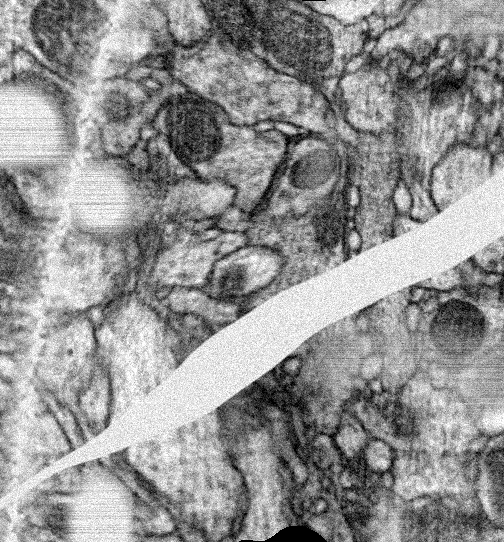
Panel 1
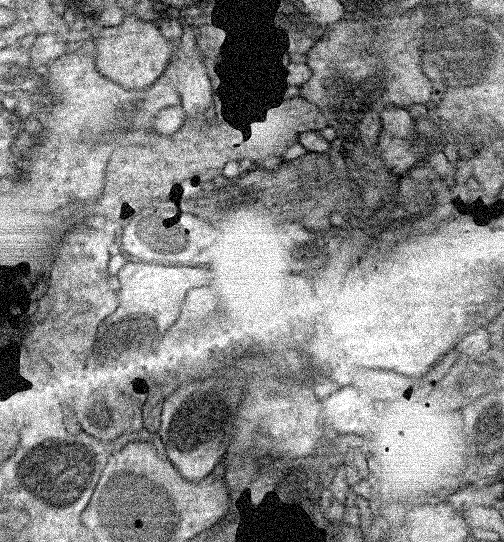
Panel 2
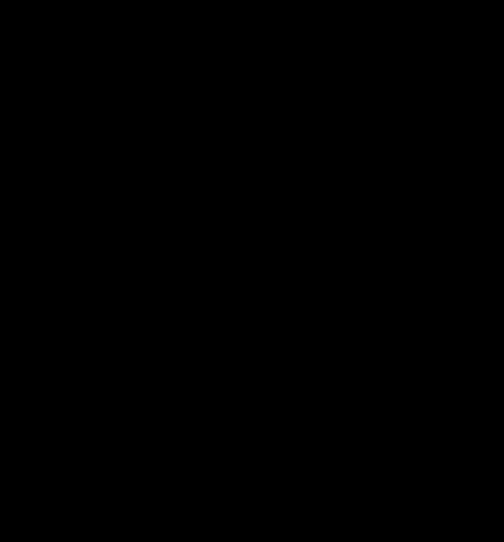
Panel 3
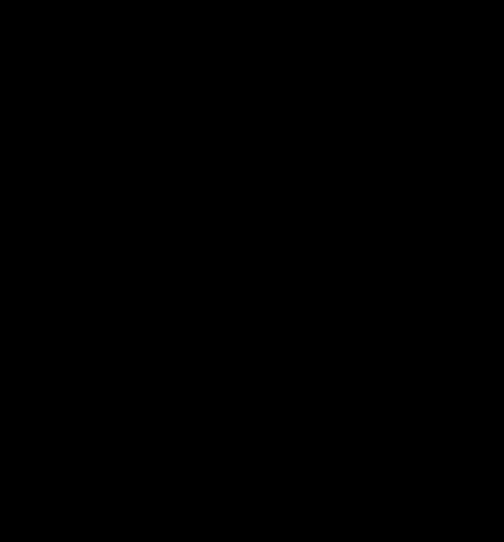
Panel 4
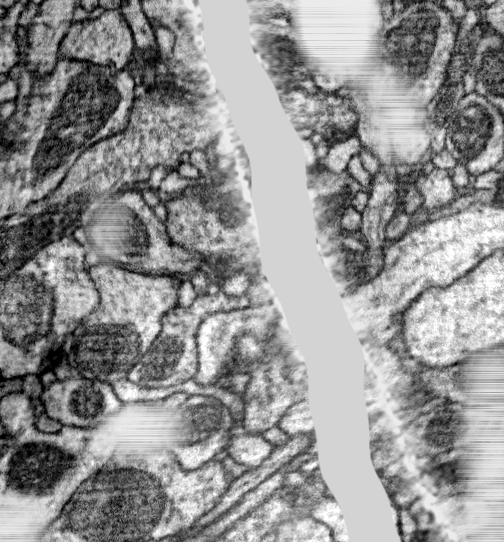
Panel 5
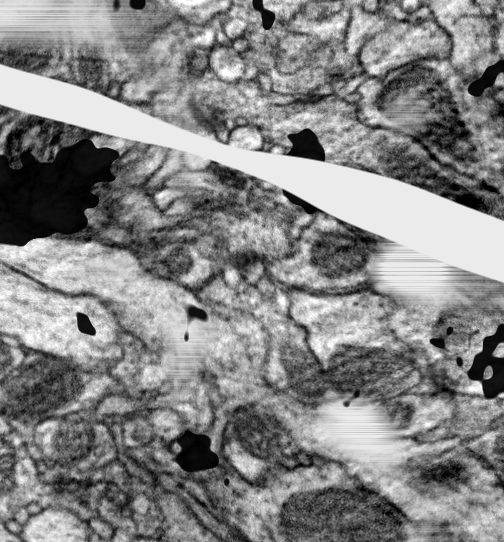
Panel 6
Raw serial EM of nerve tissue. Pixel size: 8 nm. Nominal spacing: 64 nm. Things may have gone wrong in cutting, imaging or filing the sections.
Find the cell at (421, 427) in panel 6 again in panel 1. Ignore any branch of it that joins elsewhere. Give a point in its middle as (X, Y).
(117, 110)

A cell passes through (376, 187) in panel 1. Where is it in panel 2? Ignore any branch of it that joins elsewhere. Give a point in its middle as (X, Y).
(202, 152)

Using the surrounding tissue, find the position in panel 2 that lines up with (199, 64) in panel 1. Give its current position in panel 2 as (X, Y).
(63, 351)

